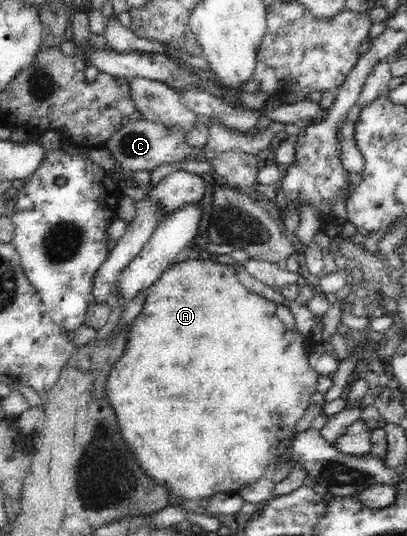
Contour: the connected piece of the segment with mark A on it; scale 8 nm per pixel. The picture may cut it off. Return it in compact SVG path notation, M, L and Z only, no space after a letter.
M184 260L172 264L160 278L146 290L143 309L136 320L132 322L128 342L124 354L115 362L106 380L105 392L116 416L120 422L120 430L124 440L130 444L130 450L138 456L138 462L146 470L148 476L162 482L164 488L172 490L176 496L182 498L206 498L214 496L216 492L232 492L256 482L268 475L269 467L273 465L281 452L280 442L294 431L296 423L306 408L310 406L310 398L316 393L316 384L320 373L316 372L309 363L311 353L311 338L308 334L298 334L296 330L285 326L276 315L277 304L274 300L250 292L238 280L235 266L220 264L214 260Z

